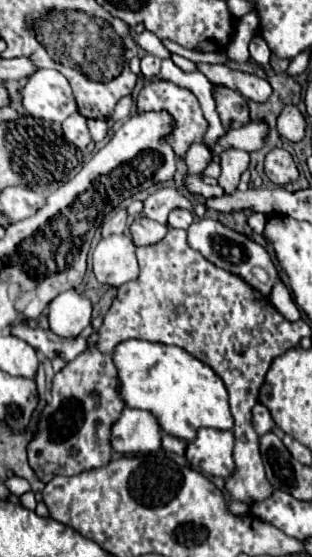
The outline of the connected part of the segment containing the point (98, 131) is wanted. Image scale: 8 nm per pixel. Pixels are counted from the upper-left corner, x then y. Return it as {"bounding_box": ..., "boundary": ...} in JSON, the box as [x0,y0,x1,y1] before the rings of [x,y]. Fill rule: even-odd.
{"bounding_box":[87,119,108,143],"boundary":[[[88,119],[87,120],[90,135],[95,143],[101,142],[108,131],[106,121]]]}

